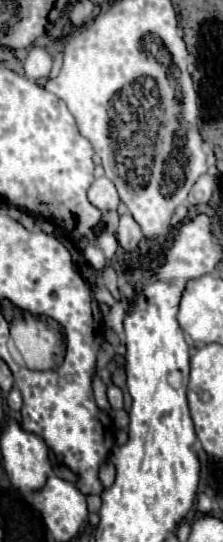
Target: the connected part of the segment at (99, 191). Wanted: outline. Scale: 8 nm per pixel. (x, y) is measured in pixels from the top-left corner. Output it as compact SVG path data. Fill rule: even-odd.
M100 177L92 183L92 187L88 191L88 199L90 199L92 205L96 205L102 211L112 211L120 203L116 185L108 177Z

